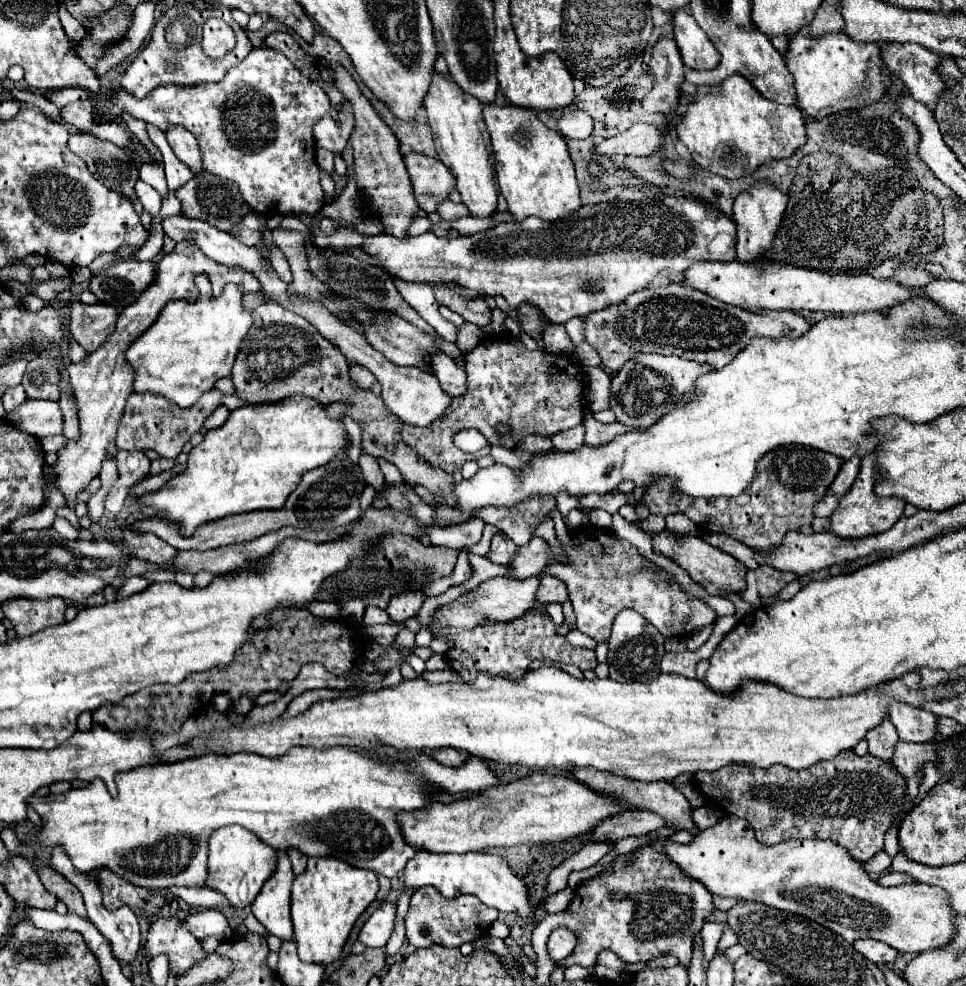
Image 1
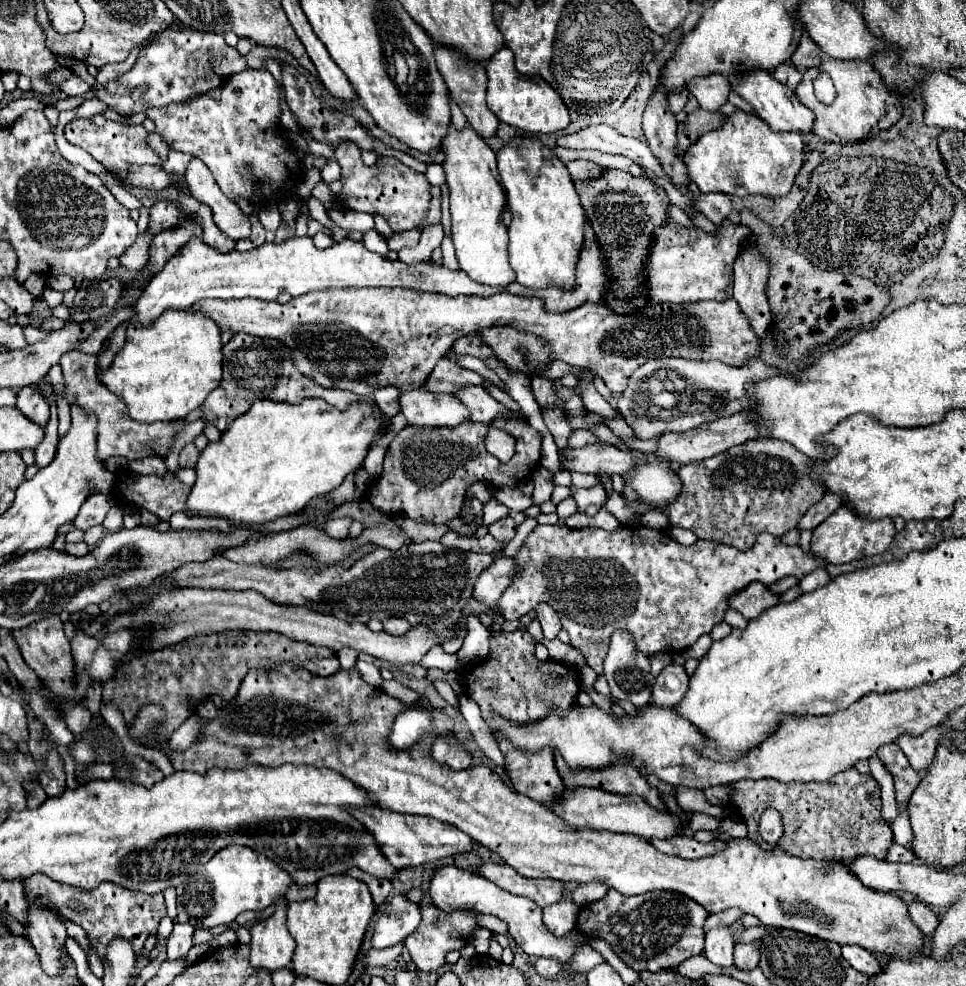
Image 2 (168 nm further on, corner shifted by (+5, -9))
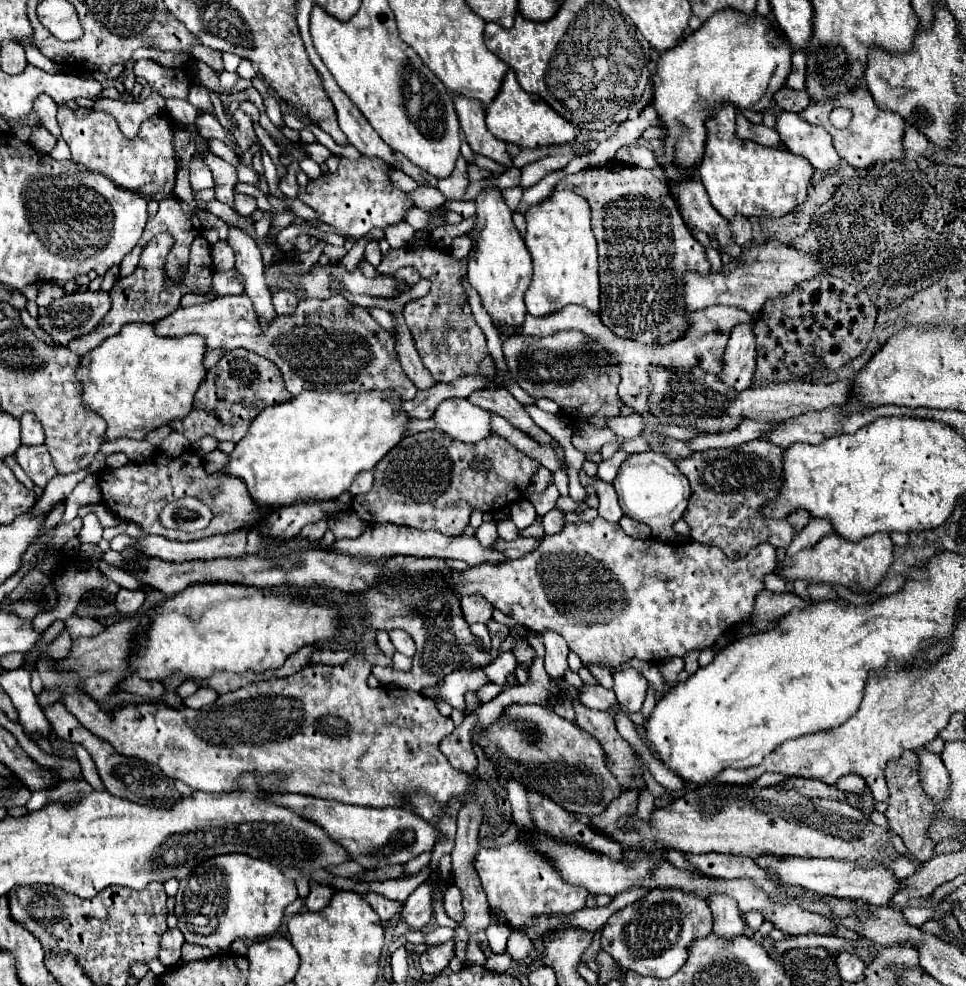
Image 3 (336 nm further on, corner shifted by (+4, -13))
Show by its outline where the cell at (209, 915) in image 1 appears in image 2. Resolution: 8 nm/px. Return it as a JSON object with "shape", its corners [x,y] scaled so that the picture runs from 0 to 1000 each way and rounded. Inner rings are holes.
{"shape":[[[181,937],[173,955],[173,974],[183,974],[196,966],[196,961],[200,959],[200,945],[200,937]]]}

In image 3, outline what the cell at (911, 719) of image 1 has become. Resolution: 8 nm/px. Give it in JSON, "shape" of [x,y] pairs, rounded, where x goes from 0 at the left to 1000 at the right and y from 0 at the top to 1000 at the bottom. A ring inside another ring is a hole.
{"shape":[[[952,759],[950,769],[952,769],[952,793],[957,803],[965,811],[977,811],[983,801],[983,787],[974,768]]]}

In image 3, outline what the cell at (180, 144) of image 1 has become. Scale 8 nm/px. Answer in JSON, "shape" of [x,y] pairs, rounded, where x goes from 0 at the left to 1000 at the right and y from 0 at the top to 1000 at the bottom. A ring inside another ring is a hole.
{"shape":[[[238,229],[236,247],[244,256],[244,274],[253,280],[253,290],[255,290],[253,298],[261,304],[269,331],[275,333],[288,318],[282,310],[269,254],[267,254],[265,245],[253,233],[242,231],[242,229]]]}

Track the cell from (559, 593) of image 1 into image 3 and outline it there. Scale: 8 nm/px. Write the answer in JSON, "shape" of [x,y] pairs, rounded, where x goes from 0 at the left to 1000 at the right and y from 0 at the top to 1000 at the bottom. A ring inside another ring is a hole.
{"shape":[[[563,641],[563,657],[565,657],[565,665],[563,665],[563,675],[569,688],[582,688],[584,682],[588,680],[588,653],[582,649],[582,645],[578,645],[576,641]]]}

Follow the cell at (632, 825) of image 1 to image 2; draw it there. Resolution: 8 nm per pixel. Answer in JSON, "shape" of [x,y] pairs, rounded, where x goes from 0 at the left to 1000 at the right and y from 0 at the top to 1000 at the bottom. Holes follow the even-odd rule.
{"shape":[[[693,848],[693,850],[674,850],[672,852],[686,866],[701,866],[705,870],[726,870],[730,866],[742,864],[748,860],[746,852],[738,852],[734,856],[726,856],[713,848]]]}

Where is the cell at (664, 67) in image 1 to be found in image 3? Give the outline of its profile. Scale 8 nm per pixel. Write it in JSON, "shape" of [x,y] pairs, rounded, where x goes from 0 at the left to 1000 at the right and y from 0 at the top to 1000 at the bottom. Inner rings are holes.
{"shape":[[[720,183],[698,185],[696,191],[702,197],[704,211],[708,213],[708,217],[714,221],[714,225],[723,233],[737,239],[745,249],[760,247],[760,237],[756,233],[754,223],[737,211],[737,207],[731,199],[731,193],[725,185],[720,185]]]}

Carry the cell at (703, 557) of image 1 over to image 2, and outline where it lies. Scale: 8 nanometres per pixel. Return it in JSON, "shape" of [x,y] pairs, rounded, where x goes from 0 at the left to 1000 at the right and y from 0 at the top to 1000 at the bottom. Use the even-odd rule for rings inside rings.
{"shape":[[[777,590],[767,600],[761,600],[759,604],[755,604],[753,611],[757,617],[761,617],[773,629],[777,629],[777,627],[784,627],[790,619],[802,615],[804,602],[798,602],[788,590]]]}

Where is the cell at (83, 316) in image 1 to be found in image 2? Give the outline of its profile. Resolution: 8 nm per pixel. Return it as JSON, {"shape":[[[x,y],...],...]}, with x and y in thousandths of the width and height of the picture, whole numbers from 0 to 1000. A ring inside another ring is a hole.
{"shape":[[[67,357],[61,365],[65,379],[67,379],[67,391],[69,391],[69,404],[71,408],[78,406],[86,412],[92,414],[92,418],[100,418],[102,422],[102,434],[100,434],[100,460],[105,467],[111,467],[115,462],[127,462],[131,467],[144,467],[152,462],[173,462],[179,456],[179,448],[183,444],[183,438],[192,434],[196,428],[189,424],[185,426],[175,426],[175,428],[156,428],[148,430],[142,426],[134,426],[131,410],[121,404],[113,394],[107,389],[100,389],[100,361],[98,359],[88,359],[88,357]]]}

